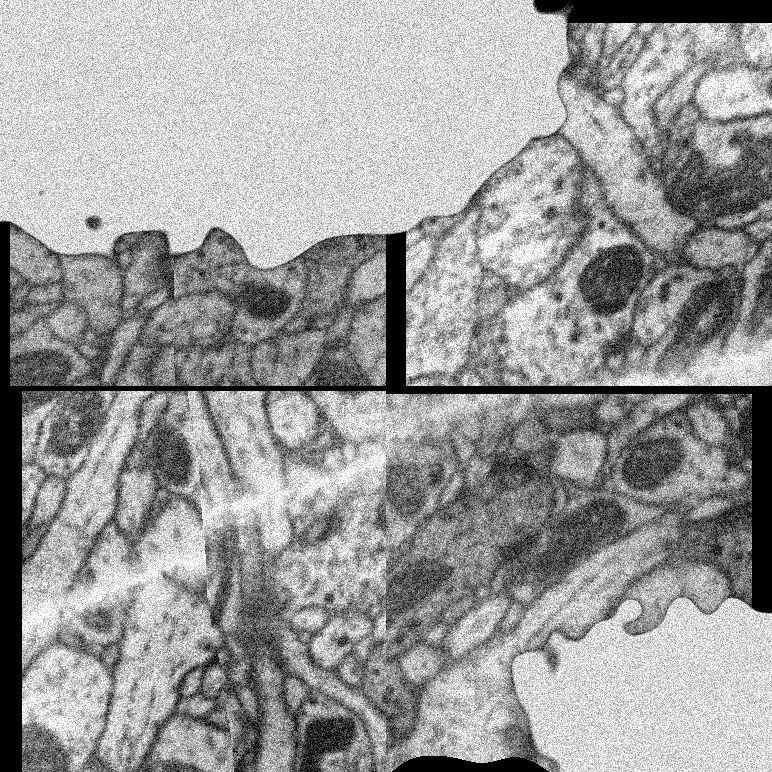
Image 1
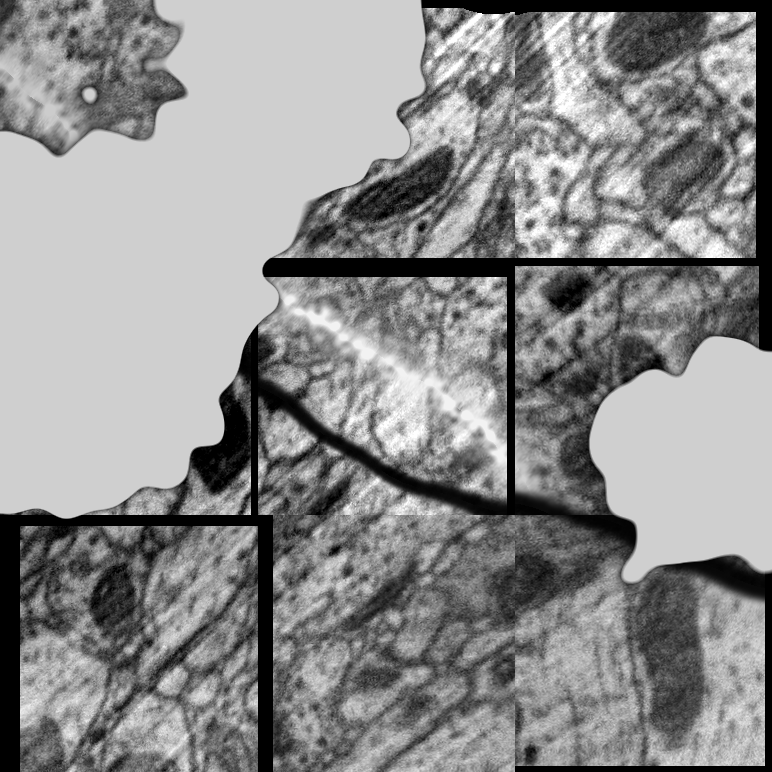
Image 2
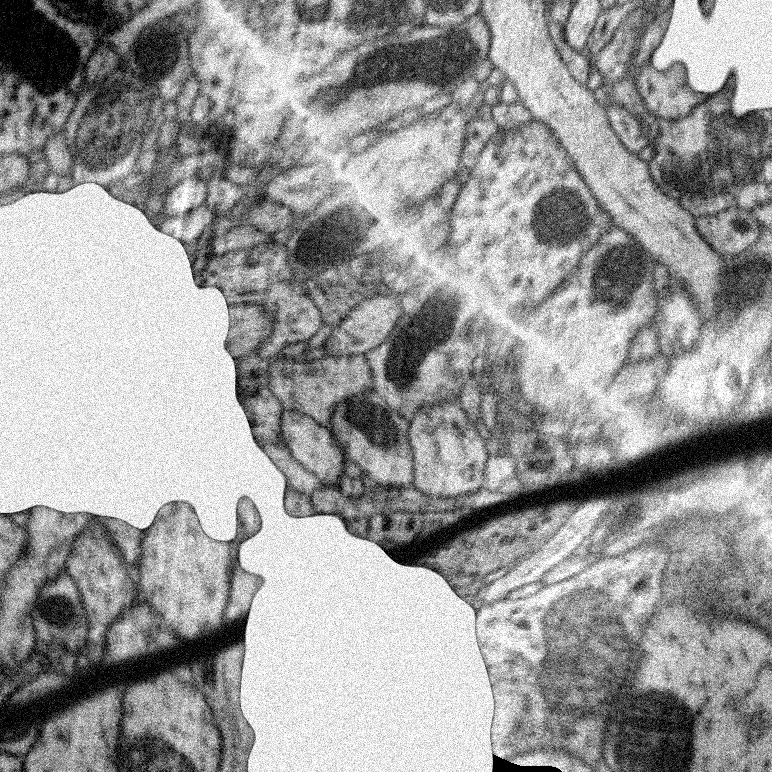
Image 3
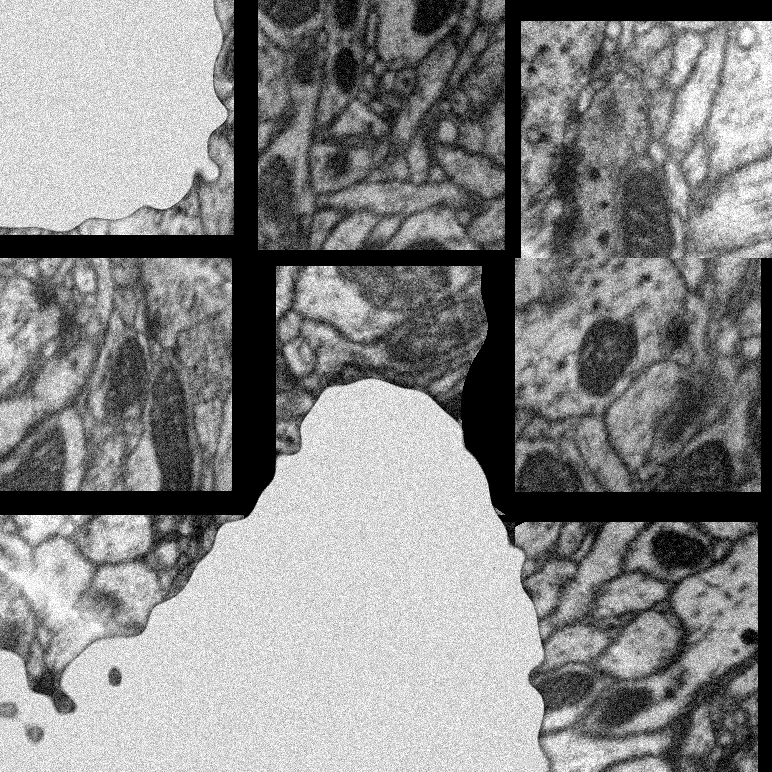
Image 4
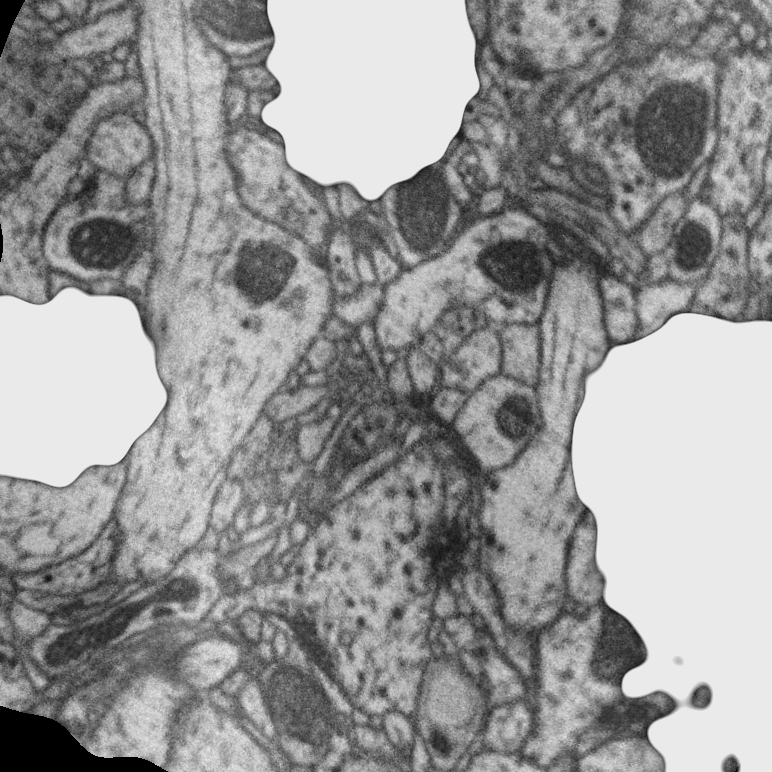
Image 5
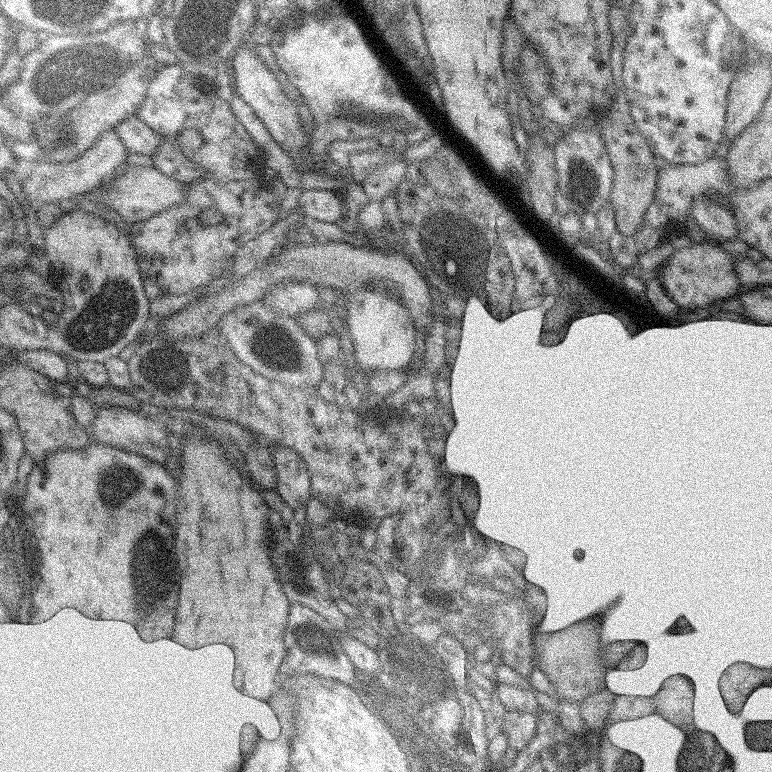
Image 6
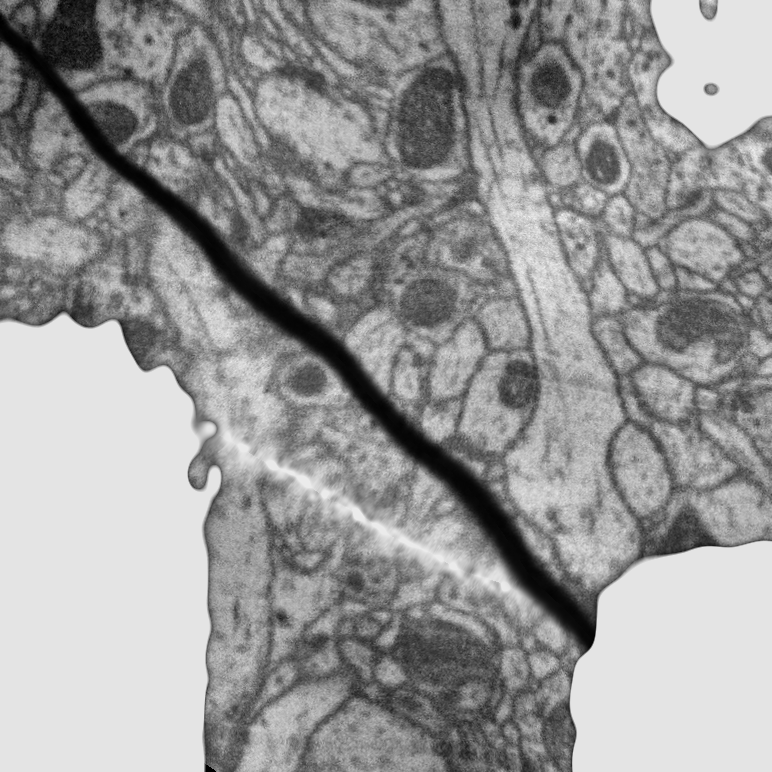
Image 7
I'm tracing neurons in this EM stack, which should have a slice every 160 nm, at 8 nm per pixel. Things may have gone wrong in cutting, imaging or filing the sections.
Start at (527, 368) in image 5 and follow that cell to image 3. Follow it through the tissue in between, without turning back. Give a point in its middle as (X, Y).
(305, 387)

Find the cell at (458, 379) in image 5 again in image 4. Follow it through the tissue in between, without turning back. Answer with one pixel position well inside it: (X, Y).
(127, 592)

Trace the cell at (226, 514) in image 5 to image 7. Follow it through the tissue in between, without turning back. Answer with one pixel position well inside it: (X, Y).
(286, 504)

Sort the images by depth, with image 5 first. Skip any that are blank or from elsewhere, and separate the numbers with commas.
5, 7, 6, 2, 4, 1, 3

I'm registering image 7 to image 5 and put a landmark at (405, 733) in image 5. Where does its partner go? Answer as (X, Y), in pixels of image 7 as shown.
(573, 649)

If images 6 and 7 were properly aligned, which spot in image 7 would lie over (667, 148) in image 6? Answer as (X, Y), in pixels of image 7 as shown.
(670, 136)

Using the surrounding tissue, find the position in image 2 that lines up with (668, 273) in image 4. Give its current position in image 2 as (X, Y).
(519, 381)

